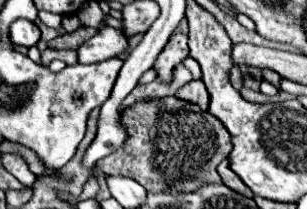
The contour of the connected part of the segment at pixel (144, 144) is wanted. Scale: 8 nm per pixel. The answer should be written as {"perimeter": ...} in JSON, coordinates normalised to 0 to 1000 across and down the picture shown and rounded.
{"perimeter":[[[567,459],[502,478],[502,488],[450,488],[397,545],[397,603],[417,632],[417,660],[397,689],[397,708],[384,708],[384,727],[313,775],[313,804],[326,823],[339,823],[345,842],[423,842],[489,919],[528,919],[547,890],[567,890],[573,909],[619,909],[625,919],[625,909],[651,900],[658,880],[717,871],[704,794],[730,756],[743,756],[743,737],[756,718],[749,632],[684,536],[651,536],[638,498],[593,488]]]}

